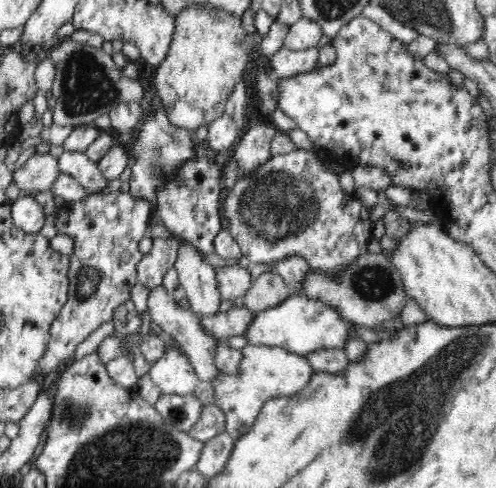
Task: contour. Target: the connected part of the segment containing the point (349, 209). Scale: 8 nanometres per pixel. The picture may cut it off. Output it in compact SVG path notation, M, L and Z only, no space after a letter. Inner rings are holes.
M295 148L288 154L273 156L254 172L250 177L238 178L234 189L222 202L224 227L252 265L257 262L277 262L295 254L305 258L310 268L319 270L325 276L336 276L338 272L346 270L356 258L369 253L373 228L370 208L364 207L360 195L355 197L354 194L346 194L346 190L340 185L339 176L324 168L318 155Z

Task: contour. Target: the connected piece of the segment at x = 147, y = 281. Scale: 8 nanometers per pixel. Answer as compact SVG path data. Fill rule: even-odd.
M154 238L152 249L136 264L138 282L149 289L160 286L163 284L166 271L174 266L176 258L178 258L178 244L174 244L174 240Z

